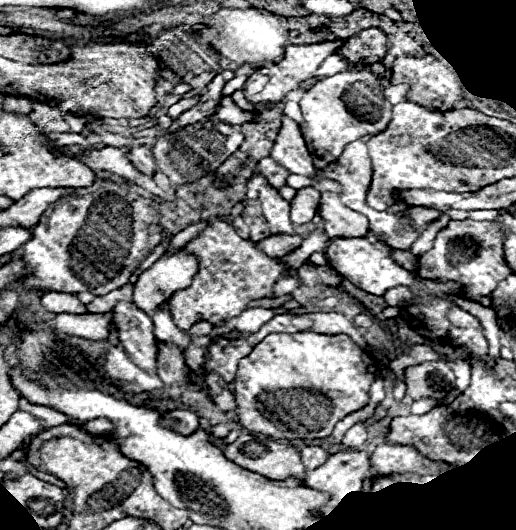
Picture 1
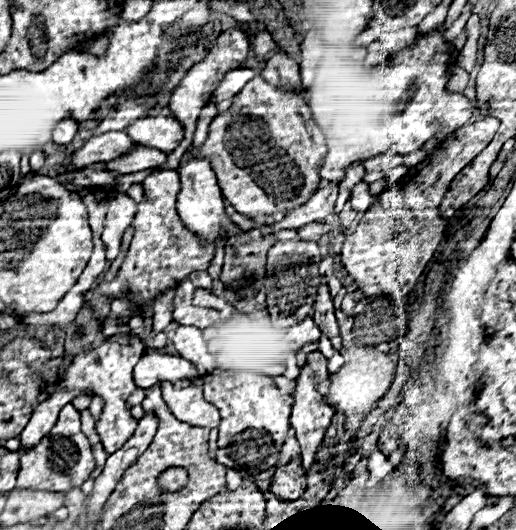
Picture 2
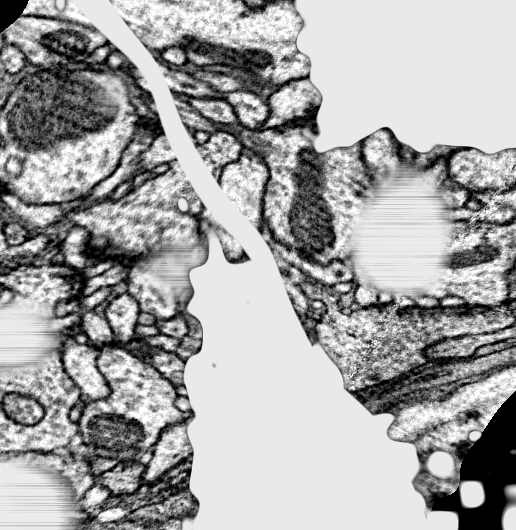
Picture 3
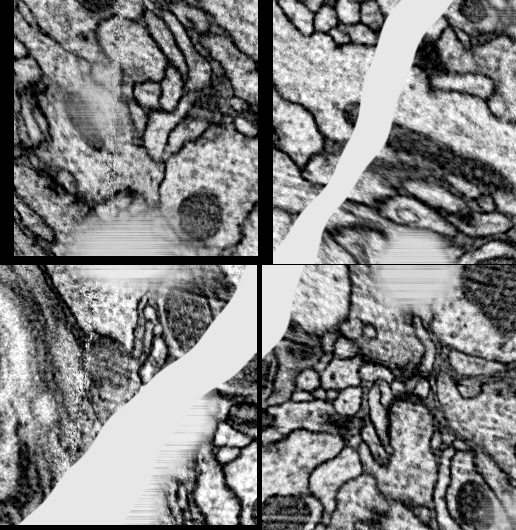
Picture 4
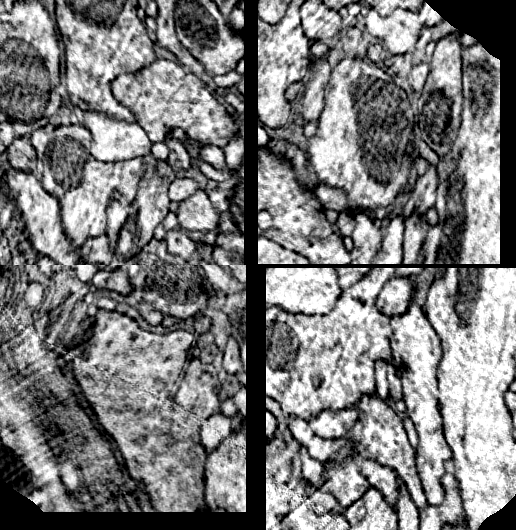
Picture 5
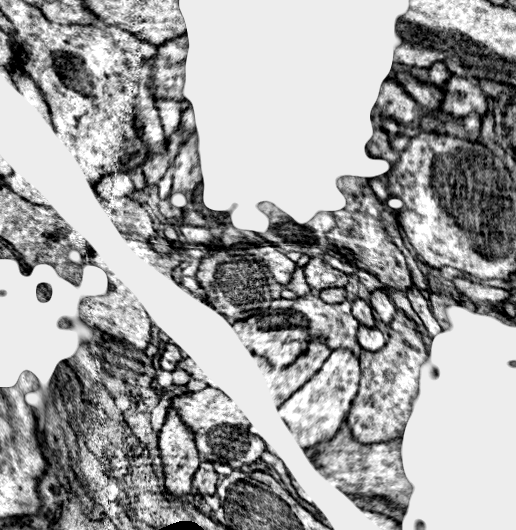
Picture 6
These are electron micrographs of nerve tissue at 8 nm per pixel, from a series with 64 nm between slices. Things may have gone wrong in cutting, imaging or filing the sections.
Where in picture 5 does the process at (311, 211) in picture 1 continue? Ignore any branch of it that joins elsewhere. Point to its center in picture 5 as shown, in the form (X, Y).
(181, 186)

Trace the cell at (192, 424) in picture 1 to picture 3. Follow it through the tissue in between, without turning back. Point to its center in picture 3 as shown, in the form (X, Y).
(175, 56)

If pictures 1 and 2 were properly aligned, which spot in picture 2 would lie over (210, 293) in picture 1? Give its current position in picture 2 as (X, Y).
(159, 216)

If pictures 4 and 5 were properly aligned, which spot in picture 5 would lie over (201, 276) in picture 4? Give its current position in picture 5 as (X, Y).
(220, 284)

